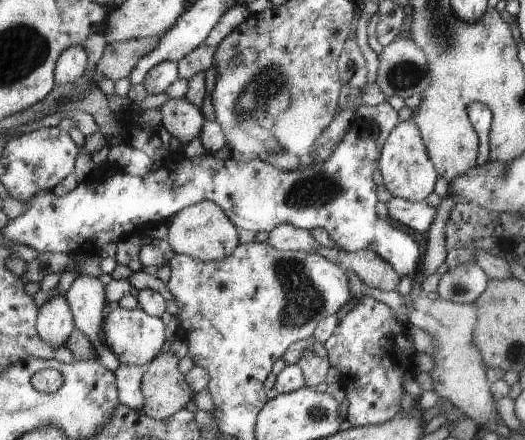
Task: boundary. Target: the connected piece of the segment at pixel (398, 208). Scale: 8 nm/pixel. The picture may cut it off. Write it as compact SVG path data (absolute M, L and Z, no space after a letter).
M392 197L386 203L388 215L394 222L401 222L417 233L425 234L437 219L438 208L424 202L411 202L405 198Z

